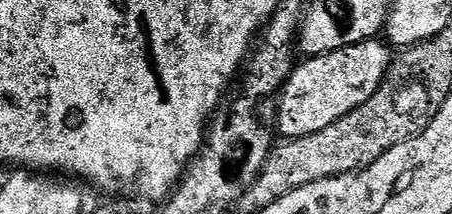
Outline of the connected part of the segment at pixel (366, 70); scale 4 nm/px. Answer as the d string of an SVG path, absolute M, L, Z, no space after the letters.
M370 40L339 48L330 54L309 56L302 66L301 63L294 65L293 74L281 87L276 99L276 133L281 133L280 137L288 140L323 132L323 128L335 124L335 120L355 112L355 108L371 100L389 71L391 53L388 49L390 47L384 41Z

